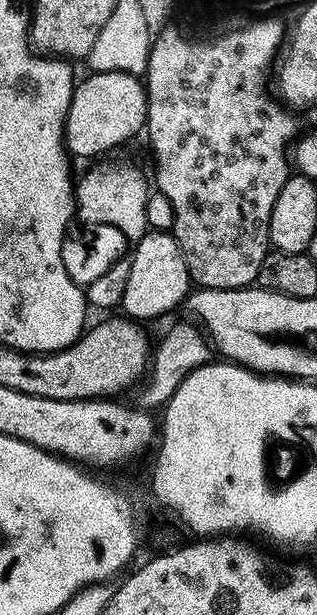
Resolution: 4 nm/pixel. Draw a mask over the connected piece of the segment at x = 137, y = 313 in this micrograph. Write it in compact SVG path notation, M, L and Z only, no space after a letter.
M149 231L135 242L132 258L127 262L130 279L126 279L122 309L129 318L145 323L151 317L160 317L171 309L185 304L190 292L188 263L176 238L168 231Z

